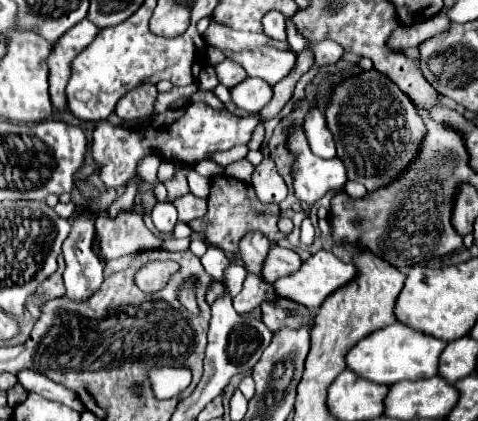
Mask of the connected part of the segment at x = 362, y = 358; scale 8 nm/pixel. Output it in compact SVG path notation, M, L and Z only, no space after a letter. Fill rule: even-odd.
M393 323L389 327L383 327L367 335L355 347L351 347L349 353L345 355L345 363L349 371L353 371L355 375L381 385L393 385L403 379L409 379L409 381L429 379L437 375L437 359L439 359L439 353L445 349L445 345L447 345L445 341L423 335L401 323Z

